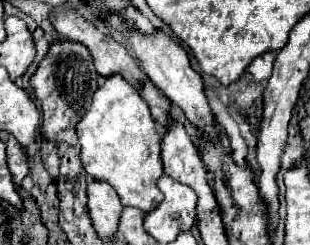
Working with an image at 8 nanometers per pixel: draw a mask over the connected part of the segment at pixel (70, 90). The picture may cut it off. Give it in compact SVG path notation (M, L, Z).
M73 40L53 42L49 46L47 56L41 60L37 72L31 76L31 86L35 90L35 98L41 102L41 112L43 112L41 134L47 140L77 146L75 124L85 114L89 100L97 90L97 72L87 46Z

